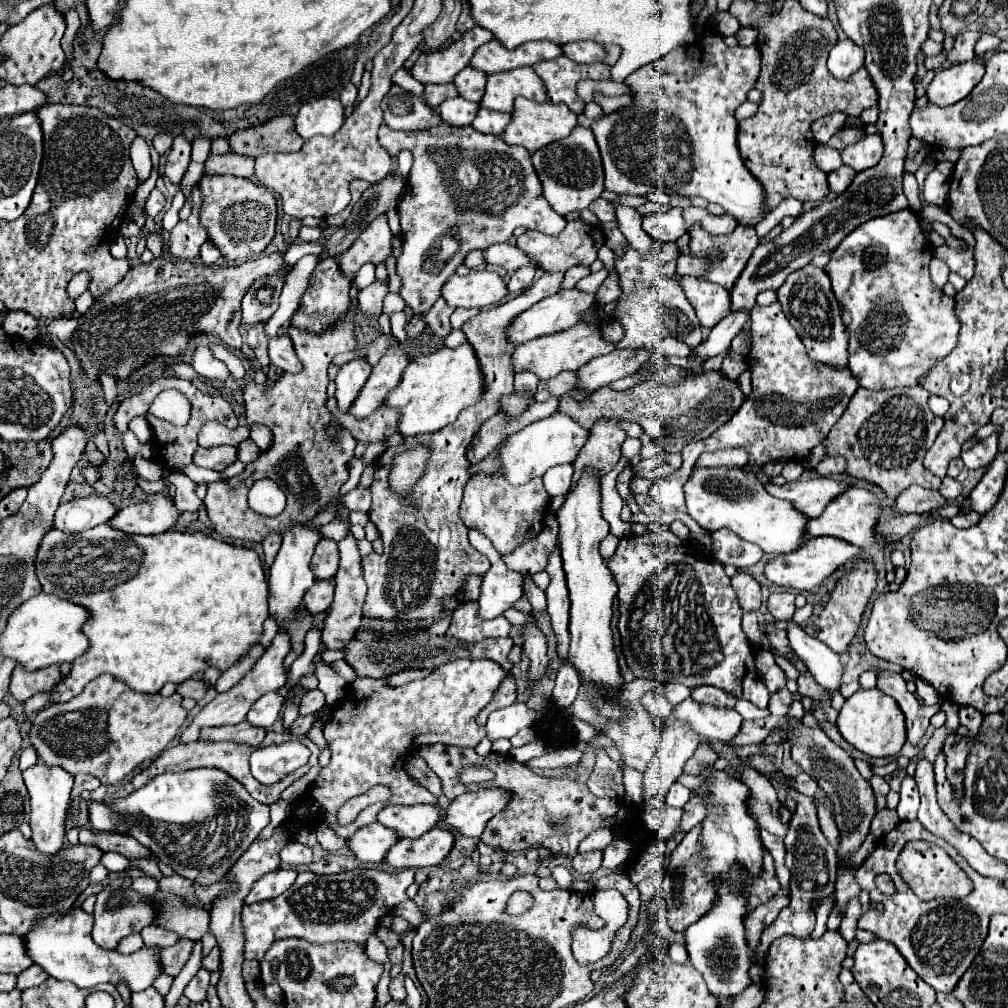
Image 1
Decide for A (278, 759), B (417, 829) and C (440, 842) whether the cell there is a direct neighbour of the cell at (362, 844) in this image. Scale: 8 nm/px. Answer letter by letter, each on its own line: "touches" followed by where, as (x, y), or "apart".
A: apart
B: touches (389, 827)
C: touches (391, 848)

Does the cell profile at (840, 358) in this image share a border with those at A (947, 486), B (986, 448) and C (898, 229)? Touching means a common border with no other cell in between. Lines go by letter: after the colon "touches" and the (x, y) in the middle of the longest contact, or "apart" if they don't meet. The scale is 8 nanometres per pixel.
A: apart
B: apart
C: touches (840, 314)

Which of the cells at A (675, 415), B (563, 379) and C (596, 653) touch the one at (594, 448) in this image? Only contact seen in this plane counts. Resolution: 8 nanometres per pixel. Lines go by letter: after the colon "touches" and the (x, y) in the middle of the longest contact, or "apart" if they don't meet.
A: touches (606, 415)
B: apart
C: touches (582, 471)

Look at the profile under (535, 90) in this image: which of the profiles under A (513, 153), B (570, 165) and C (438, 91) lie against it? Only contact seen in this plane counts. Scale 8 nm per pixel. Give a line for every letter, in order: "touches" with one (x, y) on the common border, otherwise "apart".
A: apart
B: apart
C: apart

